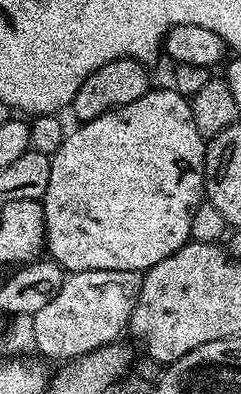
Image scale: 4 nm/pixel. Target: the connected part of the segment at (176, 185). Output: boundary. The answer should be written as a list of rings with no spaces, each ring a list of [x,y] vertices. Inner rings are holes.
[[[171,87],[165,89],[149,88],[142,99],[134,99],[134,103],[126,103],[106,115],[98,115],[98,119],[86,121],[75,126],[77,129],[65,136],[62,147],[51,156],[50,187],[46,187],[46,195],[42,198],[46,215],[46,253],[51,260],[57,261],[68,273],[78,271],[134,271],[140,273],[154,267],[154,263],[162,263],[174,251],[178,251],[190,240],[190,219],[204,197],[204,150],[206,138],[194,127],[192,102],[189,98],[177,93]]]

